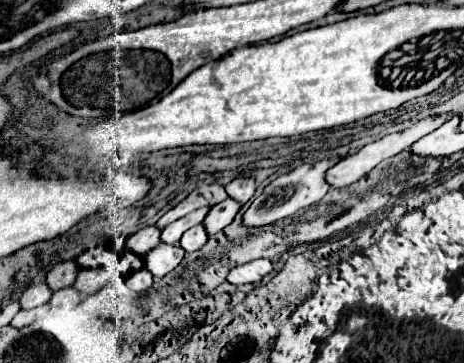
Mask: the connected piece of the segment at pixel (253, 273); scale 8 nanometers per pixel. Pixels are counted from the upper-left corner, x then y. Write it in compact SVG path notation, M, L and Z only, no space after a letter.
M260 258L260 260L252 260L248 264L232 268L228 272L228 282L234 284L234 286L256 284L256 282L260 282L270 272L272 272L272 262L266 260L266 258Z

